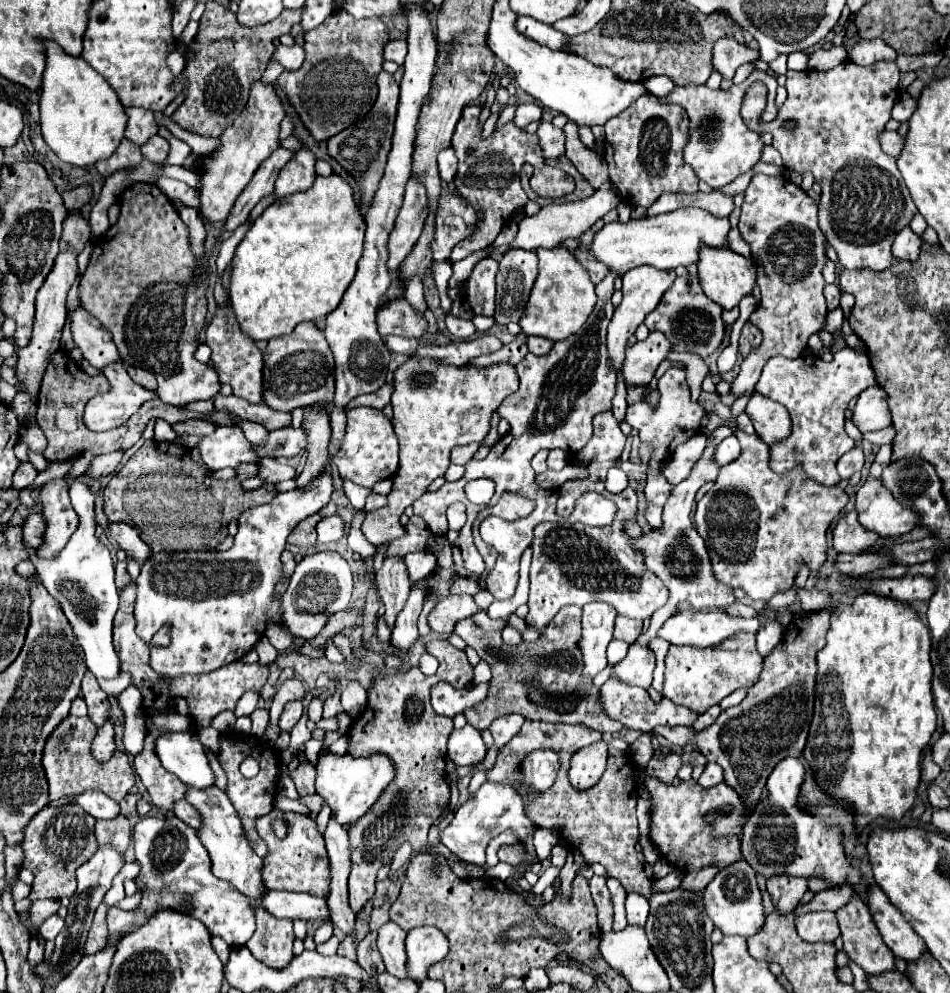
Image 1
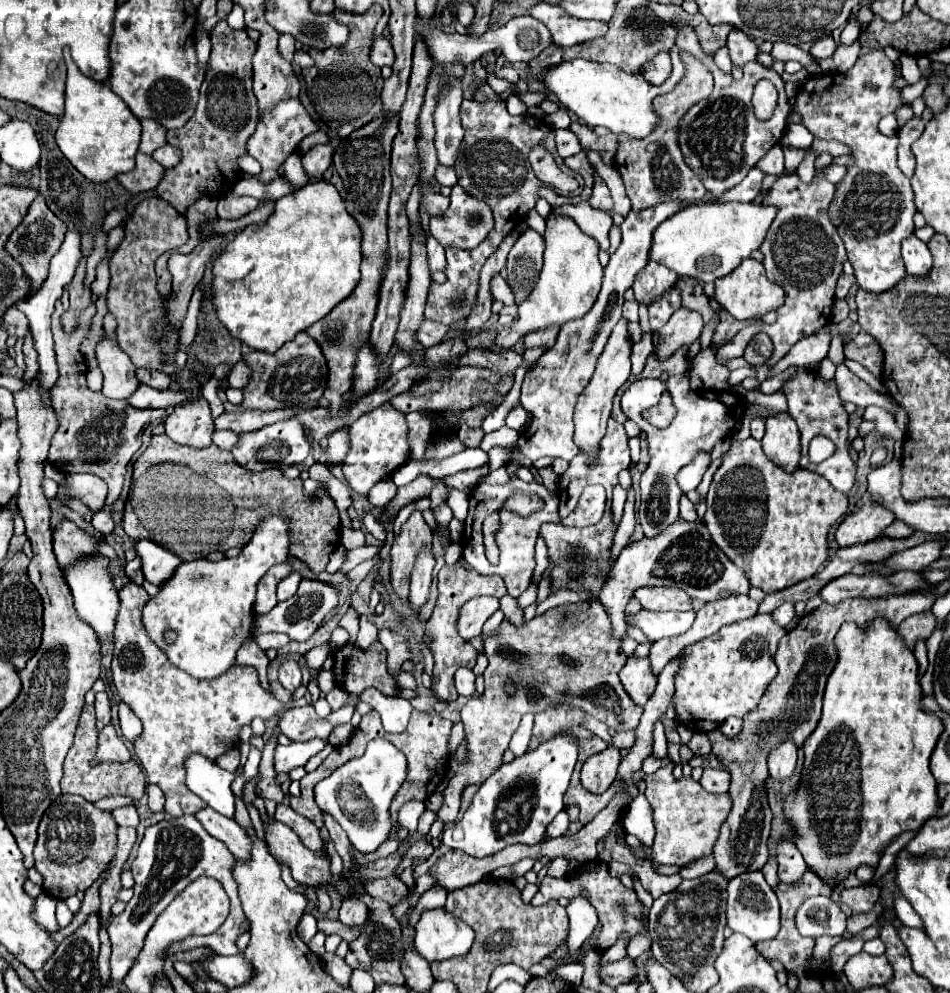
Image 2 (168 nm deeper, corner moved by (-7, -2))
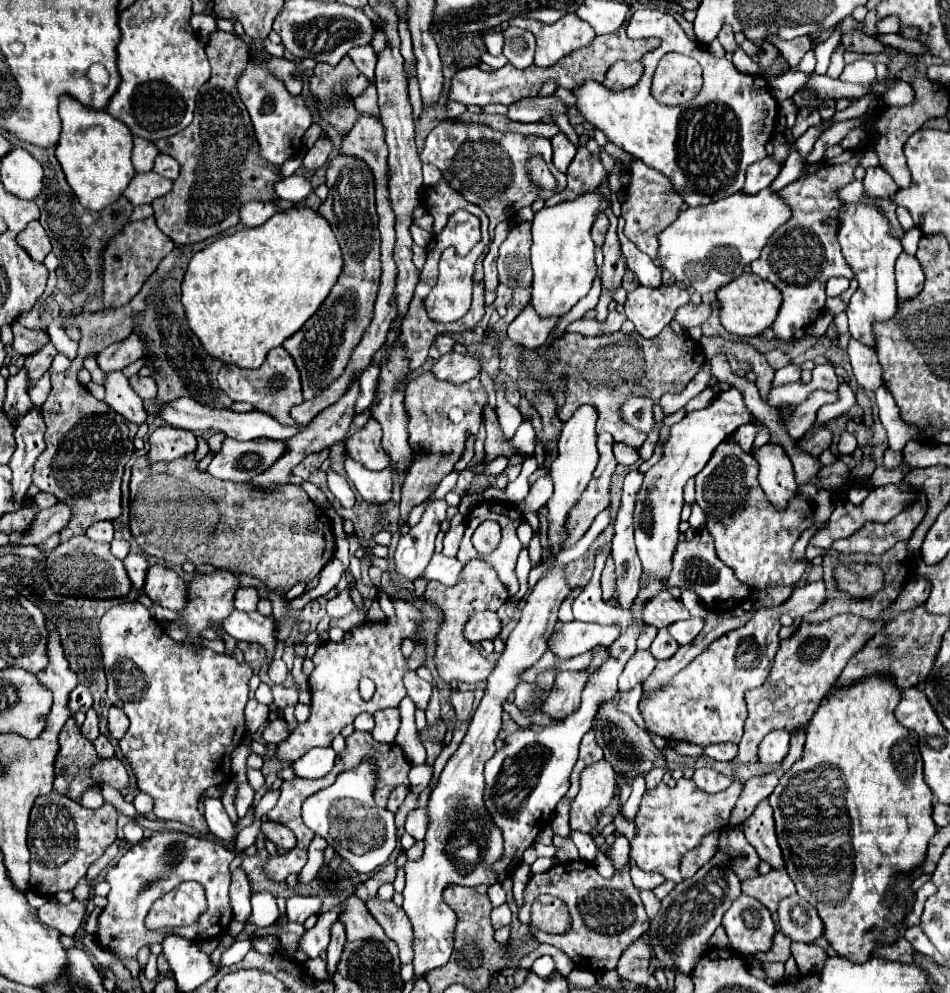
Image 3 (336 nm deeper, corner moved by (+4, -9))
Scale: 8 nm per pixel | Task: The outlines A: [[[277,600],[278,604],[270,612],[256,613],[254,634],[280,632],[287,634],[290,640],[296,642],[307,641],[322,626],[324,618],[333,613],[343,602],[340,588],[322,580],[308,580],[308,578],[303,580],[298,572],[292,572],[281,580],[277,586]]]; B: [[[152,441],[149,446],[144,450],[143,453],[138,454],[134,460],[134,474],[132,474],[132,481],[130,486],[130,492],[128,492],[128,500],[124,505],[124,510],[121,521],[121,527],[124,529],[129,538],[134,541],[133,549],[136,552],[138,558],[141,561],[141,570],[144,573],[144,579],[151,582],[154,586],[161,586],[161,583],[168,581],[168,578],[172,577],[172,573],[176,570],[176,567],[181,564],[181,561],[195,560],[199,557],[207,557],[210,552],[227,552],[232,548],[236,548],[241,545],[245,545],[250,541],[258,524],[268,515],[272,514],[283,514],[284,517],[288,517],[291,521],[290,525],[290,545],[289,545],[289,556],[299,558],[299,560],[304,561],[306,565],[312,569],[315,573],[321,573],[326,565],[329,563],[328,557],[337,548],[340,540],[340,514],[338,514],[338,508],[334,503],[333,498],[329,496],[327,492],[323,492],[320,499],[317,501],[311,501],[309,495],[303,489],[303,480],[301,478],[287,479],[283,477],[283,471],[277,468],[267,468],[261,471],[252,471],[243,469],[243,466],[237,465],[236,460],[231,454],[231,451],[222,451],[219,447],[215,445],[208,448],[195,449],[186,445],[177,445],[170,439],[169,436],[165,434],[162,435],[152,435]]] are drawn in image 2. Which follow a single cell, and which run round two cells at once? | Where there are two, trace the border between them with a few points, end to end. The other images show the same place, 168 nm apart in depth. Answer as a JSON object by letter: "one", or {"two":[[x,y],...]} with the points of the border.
{"A":{"two":[[300,578],[297,590],[286,599],[279,601]]},"B":{"two":[[133,539],[140,537],[152,539],[174,553],[181,560]]}}

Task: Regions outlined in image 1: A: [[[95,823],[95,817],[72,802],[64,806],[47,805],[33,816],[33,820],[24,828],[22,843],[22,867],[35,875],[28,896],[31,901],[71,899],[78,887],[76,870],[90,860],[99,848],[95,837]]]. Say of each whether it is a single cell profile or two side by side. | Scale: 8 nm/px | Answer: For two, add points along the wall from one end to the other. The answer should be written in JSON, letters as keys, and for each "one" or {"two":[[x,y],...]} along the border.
{"A":"one"}

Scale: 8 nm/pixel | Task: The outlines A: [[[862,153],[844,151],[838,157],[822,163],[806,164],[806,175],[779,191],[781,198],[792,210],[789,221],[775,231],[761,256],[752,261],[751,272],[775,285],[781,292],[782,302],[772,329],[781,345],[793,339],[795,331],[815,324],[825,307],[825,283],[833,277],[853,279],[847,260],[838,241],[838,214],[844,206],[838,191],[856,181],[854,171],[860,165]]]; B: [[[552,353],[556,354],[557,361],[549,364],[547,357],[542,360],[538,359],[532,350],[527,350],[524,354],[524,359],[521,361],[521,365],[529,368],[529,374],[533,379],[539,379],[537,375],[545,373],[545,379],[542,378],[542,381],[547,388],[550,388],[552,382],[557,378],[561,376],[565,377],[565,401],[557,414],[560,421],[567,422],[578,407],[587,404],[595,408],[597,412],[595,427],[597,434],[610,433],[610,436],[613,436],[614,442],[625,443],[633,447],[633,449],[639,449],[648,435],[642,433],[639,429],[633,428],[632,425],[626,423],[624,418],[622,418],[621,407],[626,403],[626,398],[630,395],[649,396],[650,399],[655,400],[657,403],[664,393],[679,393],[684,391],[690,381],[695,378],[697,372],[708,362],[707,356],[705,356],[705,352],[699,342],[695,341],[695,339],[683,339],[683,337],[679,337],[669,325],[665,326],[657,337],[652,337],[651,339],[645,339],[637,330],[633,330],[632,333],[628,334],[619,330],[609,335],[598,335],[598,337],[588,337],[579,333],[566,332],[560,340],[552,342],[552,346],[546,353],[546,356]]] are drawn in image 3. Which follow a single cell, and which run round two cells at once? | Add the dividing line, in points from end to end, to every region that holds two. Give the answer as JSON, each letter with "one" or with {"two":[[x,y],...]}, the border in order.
{"A":"one","B":"one"}

